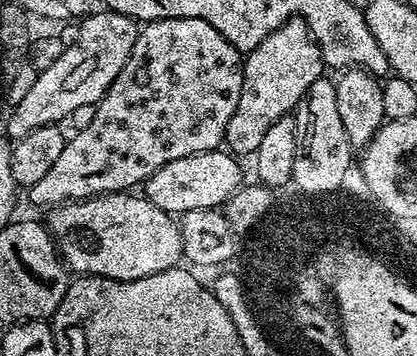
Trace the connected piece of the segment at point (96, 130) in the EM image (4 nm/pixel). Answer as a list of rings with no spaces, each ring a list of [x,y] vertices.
[[[168,17],[162,21],[142,24],[135,43],[131,47],[131,55],[127,59],[127,63],[123,63],[123,71],[119,71],[119,75],[111,83],[109,90],[97,102],[91,123],[83,130],[74,132],[66,140],[63,152],[59,154],[59,160],[55,162],[55,167],[51,167],[51,171],[47,171],[47,175],[43,175],[43,179],[39,179],[39,183],[28,186],[27,193],[29,193],[30,199],[37,205],[52,207],[64,205],[67,201],[84,201],[86,197],[97,197],[101,193],[123,193],[140,186],[155,171],[159,171],[159,167],[163,167],[175,159],[183,159],[187,155],[218,148],[225,140],[227,123],[231,123],[231,115],[235,115],[235,107],[239,107],[239,95],[243,95],[244,70],[245,62],[242,50],[236,49],[231,42],[223,39],[223,35],[219,35],[219,31],[215,31],[215,27],[211,27],[211,23],[207,23],[203,19]]]

